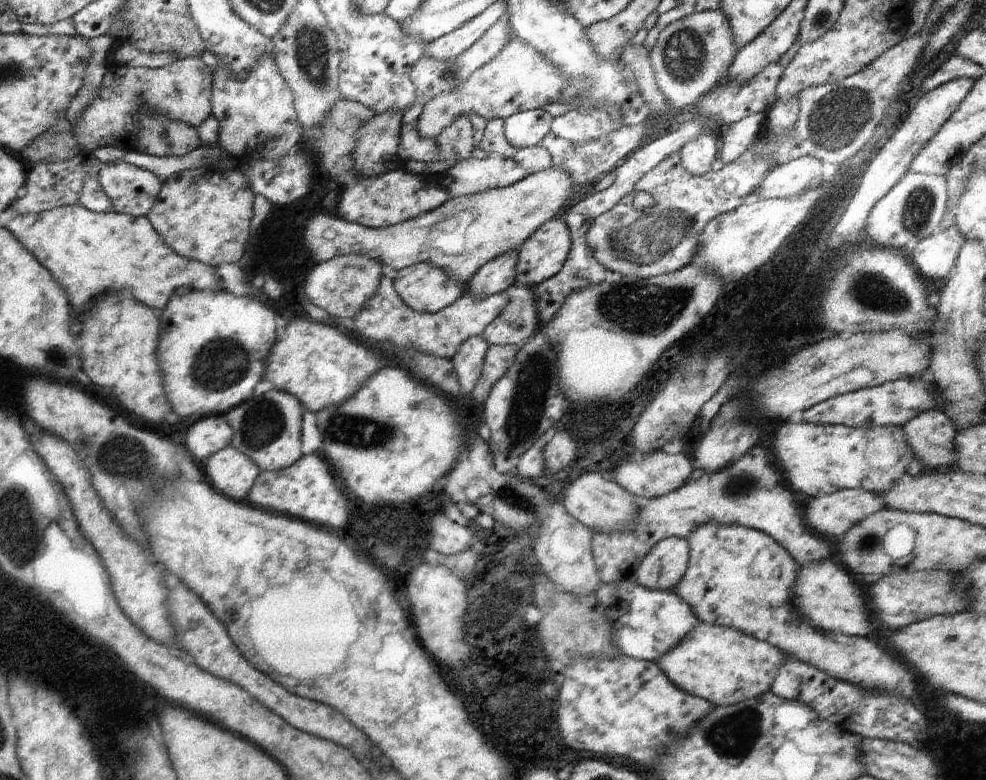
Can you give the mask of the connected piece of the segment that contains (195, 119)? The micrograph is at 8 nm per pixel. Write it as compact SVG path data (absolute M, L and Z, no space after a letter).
M201 58L174 59L170 64L160 68L119 67L116 72L107 72L102 80L102 88L98 98L84 112L84 116L73 128L78 146L83 152L90 153L94 148L106 146L132 149L131 137L136 130L134 114L138 107L146 107L152 114L162 114L166 118L179 120L198 128L212 114L212 79L213 70L203 63Z

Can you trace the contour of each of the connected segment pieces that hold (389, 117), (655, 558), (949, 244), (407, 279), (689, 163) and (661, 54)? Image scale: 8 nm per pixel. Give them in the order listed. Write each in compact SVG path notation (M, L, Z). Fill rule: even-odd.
M398 108L386 110L382 114L375 114L374 118L370 118L358 132L356 144L354 144L354 168L358 172L362 172L362 177L372 178L372 176L380 176L385 172L390 172L394 169L404 169L405 160L398 156L398 146L400 146L400 128L402 126L403 111Z
M663 538L642 558L632 577L646 590L673 591L686 574L689 552L686 539Z
M956 225L945 228L923 238L909 252L912 262L916 264L918 272L929 283L930 280L942 280L950 274L965 236L958 230Z
M424 263L397 271L393 285L396 294L414 312L440 312L456 302L464 292L463 284L452 282L444 270Z
M718 132L696 136L679 150L682 166L694 176L704 176L711 171L712 162L719 156L718 145Z
M718 9L697 10L666 26L649 55L656 84L673 109L696 105L701 96L724 82L738 51L730 22Z

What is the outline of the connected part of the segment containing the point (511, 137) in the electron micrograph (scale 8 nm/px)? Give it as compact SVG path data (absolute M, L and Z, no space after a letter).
M544 108L516 113L504 121L504 136L517 150L539 145L551 132L552 119Z

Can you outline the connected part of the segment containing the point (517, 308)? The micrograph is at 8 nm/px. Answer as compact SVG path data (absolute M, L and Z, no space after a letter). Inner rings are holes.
M512 285L505 290L508 304L502 314L486 326L481 337L489 345L514 345L521 347L527 339L538 332L539 312L534 289Z

